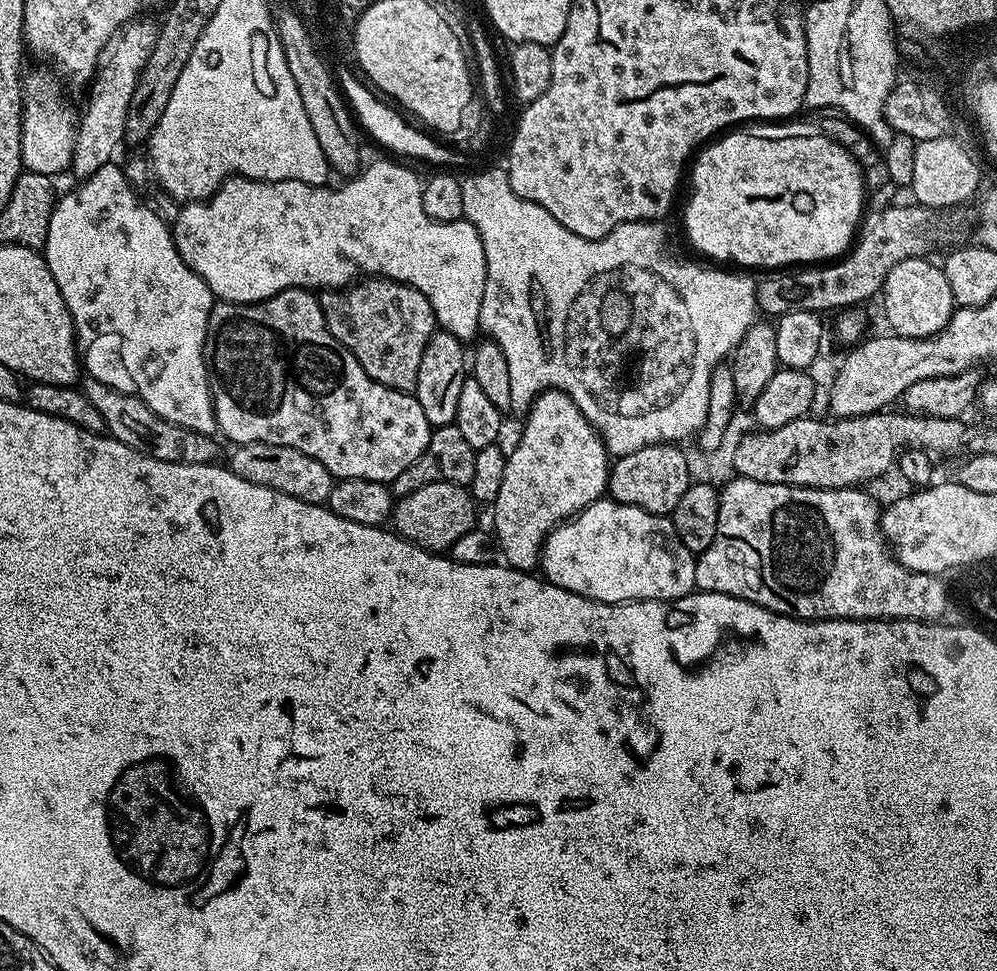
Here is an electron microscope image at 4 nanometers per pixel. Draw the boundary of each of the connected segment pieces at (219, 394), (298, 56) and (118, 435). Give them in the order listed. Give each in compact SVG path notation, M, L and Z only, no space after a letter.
M290 286L286 290L274 294L270 299L263 300L257 304L213 303L210 322L208 323L208 333L206 334L206 342L204 343L204 354L208 362L208 381L212 387L212 413L216 416L216 427L219 435L222 434L226 439L232 440L231 443L233 445L273 444L274 446L290 446L294 450L302 450L302 454L310 454L310 458L318 458L318 462L322 462L322 466L326 466L326 470L330 470L330 474L336 480L345 480L346 478L366 478L367 480L382 482L386 485L391 485L392 480L398 478L398 474L402 474L402 470L406 470L406 466L410 466L428 448L428 443L430 442L434 428L433 425L428 423L426 414L422 414L422 406L416 401L415 395L406 392L399 392L398 390L387 388L378 382L374 382L374 378L370 378L370 374L366 374L366 370L362 370L362 366L358 366L358 358L354 358L354 354L350 354L350 350L346 350L346 346L342 346L342 342L338 342L338 338L334 338L334 334L330 334L330 330L326 326L326 318L322 314L322 306L320 305L315 291L309 290L303 286Z
M277 11L274 23L276 33L280 36L280 45L286 54L286 66L290 66L290 74L294 74L294 86L298 86L298 94L302 94L302 106L306 106L306 118L310 118L310 126L314 126L314 135L318 137L318 146L322 146L322 154L326 154L329 169L333 173L341 172L344 178L357 175L362 168L361 133L327 59L322 54L320 57L321 49L313 33L295 11Z
M85 375L83 380L82 390L86 398L90 398L90 406L94 406L98 414L102 414L107 435L118 442L162 462L210 464L217 459L220 448L212 441L213 437L209 433L186 430L174 422L166 422L166 418L158 418L158 414L154 414L154 410L150 410L150 406L146 406L146 402L142 402L137 396L106 386L106 382L96 380L93 376Z

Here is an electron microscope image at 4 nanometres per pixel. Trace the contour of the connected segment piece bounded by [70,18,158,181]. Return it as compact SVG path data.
M137 18L124 25L115 36L110 38L107 46L100 51L100 62L90 81L92 89L88 92L88 105L85 106L84 112L82 108L78 116L76 141L72 151L72 166L70 169L71 175L76 175L75 179L77 181L90 178L95 172L102 170L102 166L113 163L117 159L116 151L125 143L124 131L126 130L126 114L129 109L130 98L133 97L139 75L142 74L143 67L146 66L157 36L157 21L144 19L148 18Z

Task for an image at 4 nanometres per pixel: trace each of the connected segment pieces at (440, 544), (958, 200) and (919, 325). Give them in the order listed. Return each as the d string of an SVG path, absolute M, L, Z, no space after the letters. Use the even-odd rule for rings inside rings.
M430 482L414 494L406 494L395 501L390 517L395 531L405 540L424 548L427 552L447 553L470 529L477 527L476 511L478 505L472 498L471 491L465 485L454 482Z
M949 134L942 138L930 138L917 143L914 150L913 182L910 187L910 192L916 195L914 200L917 205L934 209L955 208L957 205L967 205L969 203L968 199L976 191L978 191L977 193L981 191L980 168L976 165L975 158L955 140L954 136Z
M918 256L906 258L898 262L890 274L886 276L882 291L884 298L884 316L893 333L908 339L926 339L936 336L950 322L954 311L954 301L950 294L950 282L946 282L946 274L939 263L931 264L931 259Z

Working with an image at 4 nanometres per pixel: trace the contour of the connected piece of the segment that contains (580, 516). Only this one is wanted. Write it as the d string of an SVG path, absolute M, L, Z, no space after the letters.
M601 498L595 500L590 507L583 508L580 512L577 512L572 519L565 520L563 524L559 524L546 537L544 540L544 548L540 551L538 568L542 573L543 579L549 584L570 590L574 594L584 596L587 600L600 600L604 604L622 604L629 600L677 600L688 595L689 592L696 588L696 562L697 557L693 552L686 550L686 546L682 546L682 538L678 538L678 534L674 530L674 526L668 516L650 514L638 506L620 504L617 500L611 498Z

